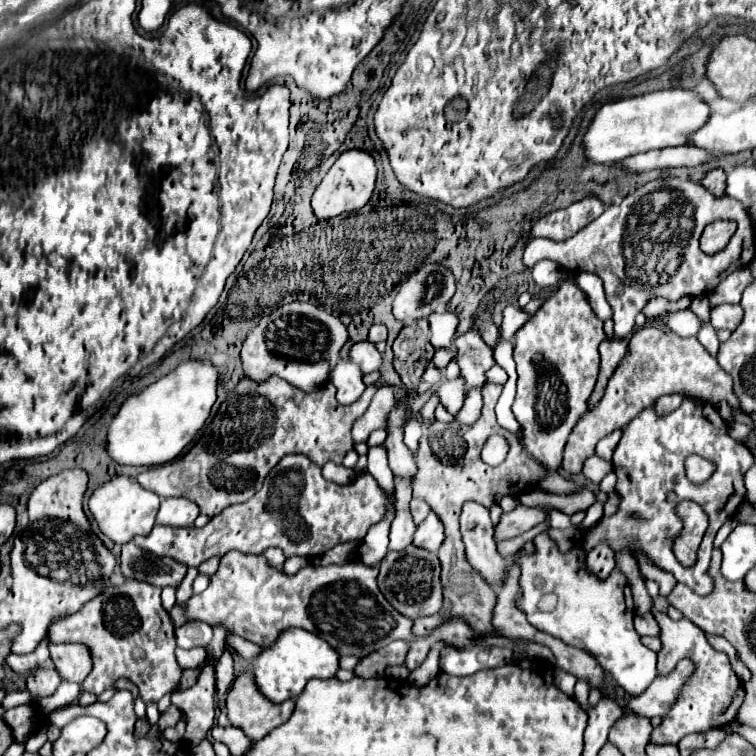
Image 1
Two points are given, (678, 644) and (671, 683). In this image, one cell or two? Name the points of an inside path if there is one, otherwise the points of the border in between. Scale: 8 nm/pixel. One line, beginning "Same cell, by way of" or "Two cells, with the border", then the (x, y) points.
Two cells, with the border (657, 676), (665, 677), (670, 675), (678, 666), (678, 663), (684, 659), (692, 661), (695, 667), (692, 676), (682, 685), (673, 705), (668, 711)

